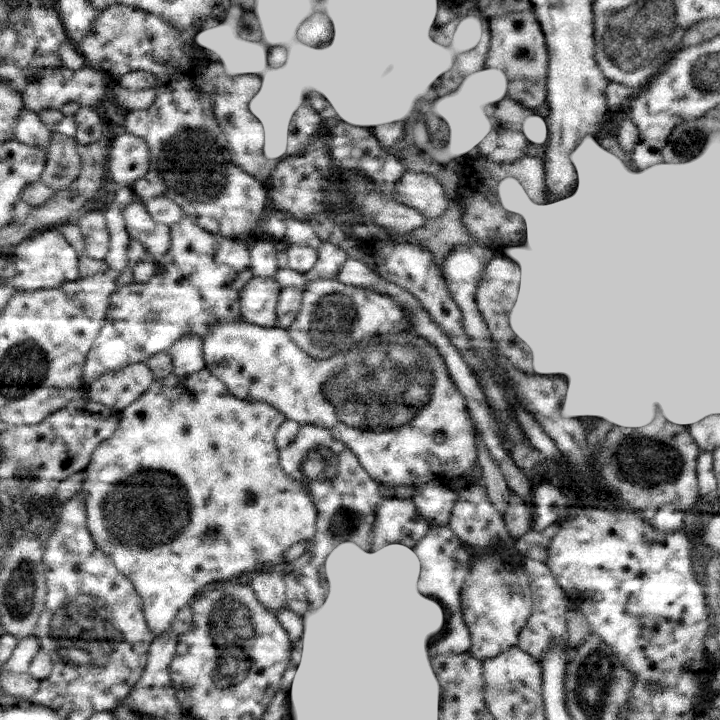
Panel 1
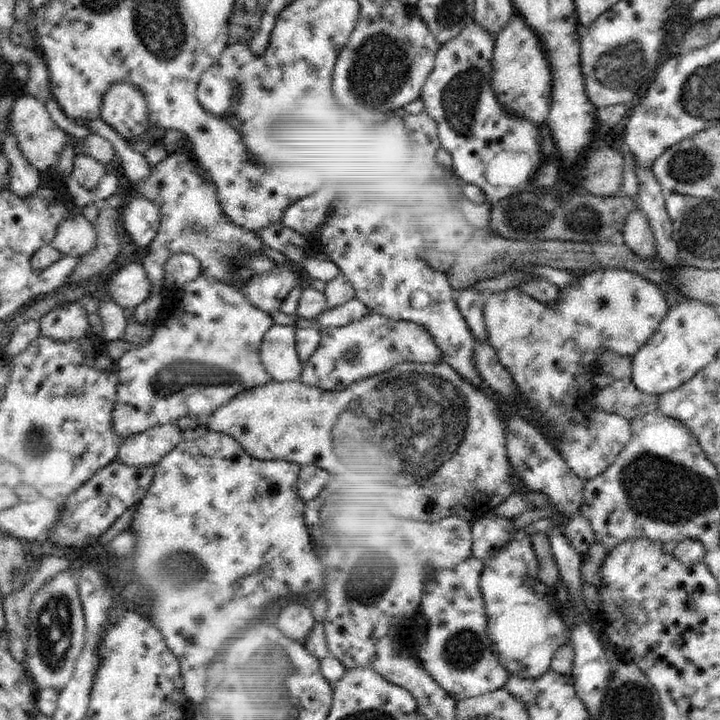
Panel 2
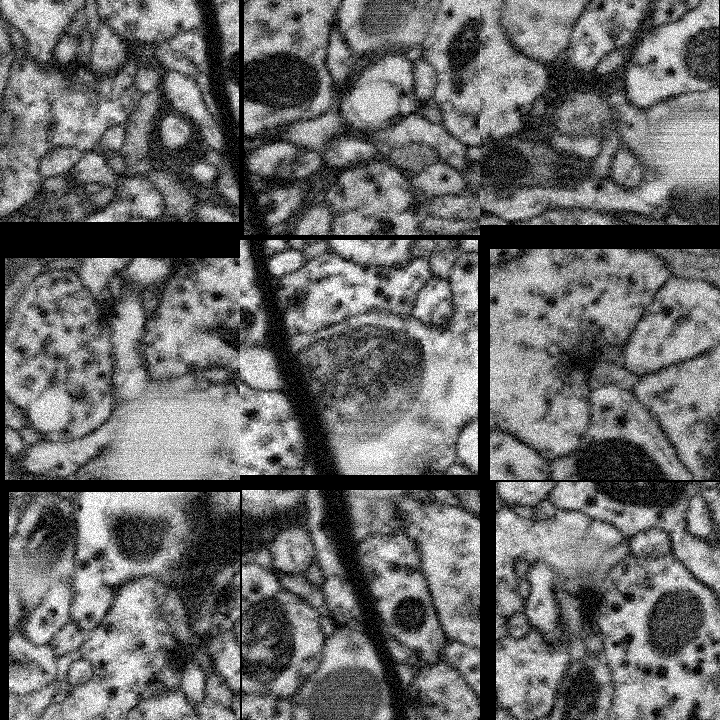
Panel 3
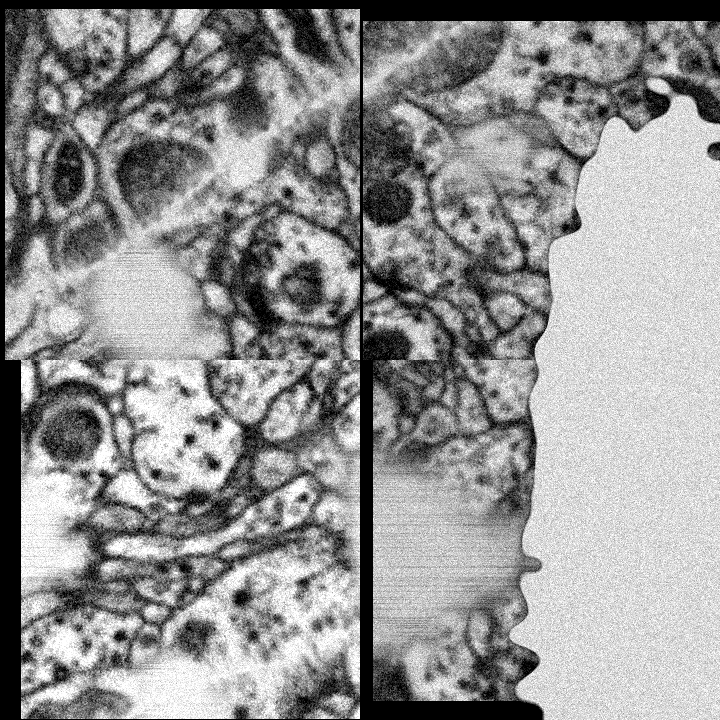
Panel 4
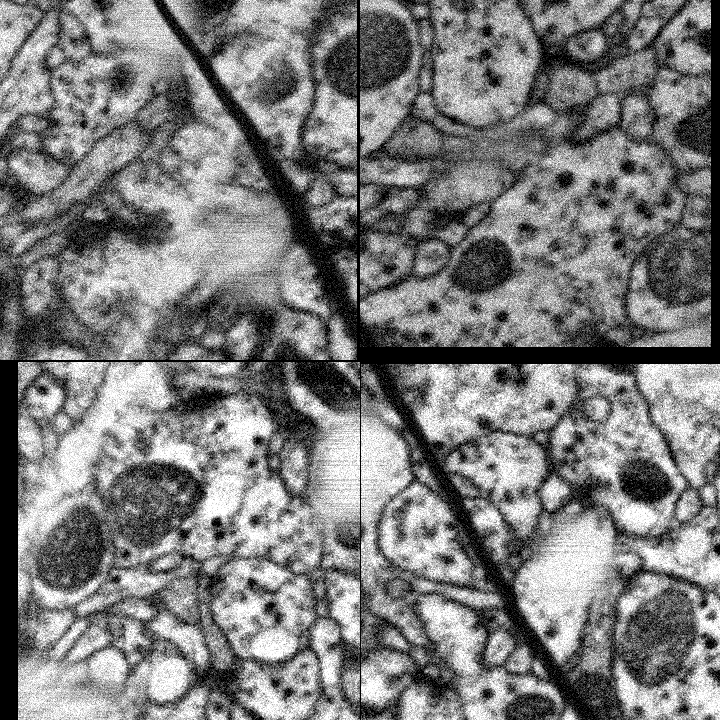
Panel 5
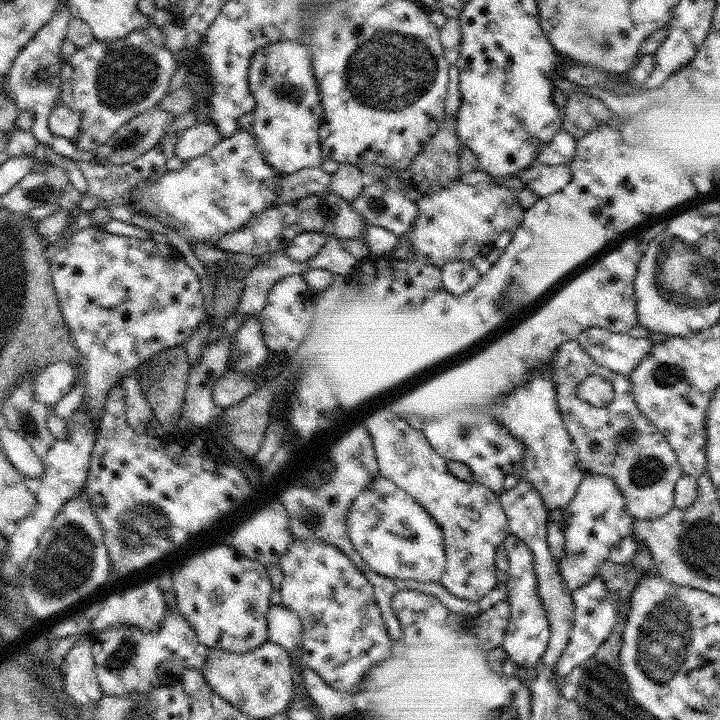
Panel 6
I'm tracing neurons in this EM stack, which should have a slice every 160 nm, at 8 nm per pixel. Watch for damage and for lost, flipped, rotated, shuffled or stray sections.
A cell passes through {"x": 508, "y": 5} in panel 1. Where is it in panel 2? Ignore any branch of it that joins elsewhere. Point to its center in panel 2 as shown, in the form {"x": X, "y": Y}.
{"x": 494, "y": 8}

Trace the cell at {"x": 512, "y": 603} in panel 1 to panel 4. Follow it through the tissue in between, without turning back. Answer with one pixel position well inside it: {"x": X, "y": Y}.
{"x": 541, "y": 189}

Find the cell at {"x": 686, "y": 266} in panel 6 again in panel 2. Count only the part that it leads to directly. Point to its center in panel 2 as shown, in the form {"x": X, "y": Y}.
{"x": 690, "y": 336}

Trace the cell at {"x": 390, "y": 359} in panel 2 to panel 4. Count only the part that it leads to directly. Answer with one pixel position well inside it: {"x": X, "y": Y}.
{"x": 82, "y": 638}

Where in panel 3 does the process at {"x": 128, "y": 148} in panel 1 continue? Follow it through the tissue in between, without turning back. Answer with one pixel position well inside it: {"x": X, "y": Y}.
{"x": 174, "y": 131}

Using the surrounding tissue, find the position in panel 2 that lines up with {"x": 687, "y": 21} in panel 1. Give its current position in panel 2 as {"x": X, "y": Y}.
{"x": 679, "y": 44}

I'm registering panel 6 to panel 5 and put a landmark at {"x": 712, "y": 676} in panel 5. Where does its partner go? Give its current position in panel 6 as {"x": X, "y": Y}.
{"x": 716, "y": 666}

